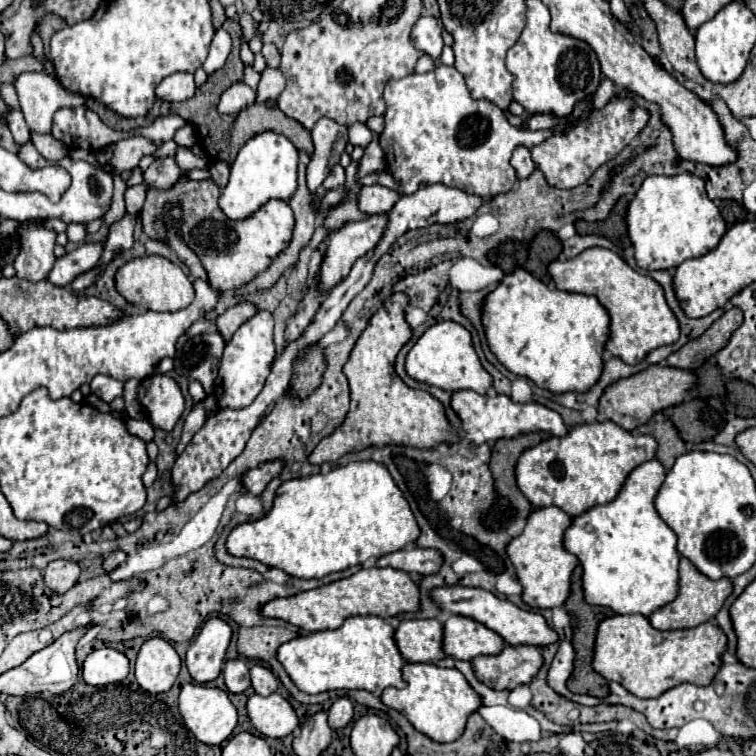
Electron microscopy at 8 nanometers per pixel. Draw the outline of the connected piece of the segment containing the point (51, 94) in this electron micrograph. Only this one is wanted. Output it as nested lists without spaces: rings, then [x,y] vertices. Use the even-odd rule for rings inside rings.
[[[20,73],[14,79],[20,109],[26,123],[36,133],[50,133],[52,115],[62,107],[80,107],[86,103],[82,93],[64,89],[56,77],[42,73]]]

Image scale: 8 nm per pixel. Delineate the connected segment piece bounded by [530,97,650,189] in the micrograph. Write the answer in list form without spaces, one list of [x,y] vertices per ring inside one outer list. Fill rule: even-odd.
[[[612,97],[600,111],[590,111],[588,119],[574,123],[566,131],[554,133],[530,149],[536,167],[544,173],[548,185],[558,189],[572,189],[582,185],[600,165],[610,163],[634,135],[638,135],[650,121],[650,113],[638,107],[632,97]]]

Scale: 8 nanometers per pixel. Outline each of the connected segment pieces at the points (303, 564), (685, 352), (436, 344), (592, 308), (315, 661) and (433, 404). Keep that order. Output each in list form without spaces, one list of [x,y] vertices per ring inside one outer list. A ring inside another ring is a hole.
[[[360,459],[336,467],[330,473],[284,481],[278,487],[272,507],[264,517],[240,523],[230,531],[226,539],[226,551],[234,557],[250,557],[268,567],[282,569],[292,577],[320,579],[332,571],[344,571],[348,567],[364,563],[370,557],[378,559],[380,555],[404,549],[408,543],[414,543],[418,535],[420,529],[410,511],[410,505],[392,481],[390,473],[372,459]]]
[[[738,307],[724,311],[724,315],[718,321],[714,321],[698,339],[692,339],[682,349],[672,353],[666,359],[666,363],[676,369],[700,367],[706,357],[714,355],[714,351],[718,351],[718,347],[726,343],[726,339],[734,333],[734,329],[738,329],[738,323],[742,323],[742,311]]]
[[[438,321],[432,327],[428,327],[422,333],[422,337],[414,343],[414,347],[408,351],[404,367],[412,379],[440,387],[444,391],[470,389],[476,393],[486,393],[492,385],[492,377],[480,365],[480,359],[472,347],[470,333],[454,321]]]
[[[516,267],[512,273],[506,273],[496,289],[484,297],[484,301],[480,303],[480,319],[488,347],[496,355],[496,359],[508,371],[520,377],[528,377],[538,387],[544,387],[552,393],[586,391],[586,387],[590,387],[590,383],[596,383],[596,379],[600,377],[604,341],[608,339],[610,319],[606,315],[606,309],[592,295],[550,287],[532,277],[526,269]]]
[[[350,615],[338,629],[300,633],[282,643],[276,651],[290,679],[304,693],[324,693],[332,689],[366,689],[380,695],[386,687],[402,687],[402,665],[406,663],[394,643],[394,627],[374,615]]]
[[[392,293],[370,317],[344,365],[344,375],[350,383],[350,411],[330,435],[326,435],[310,453],[302,455],[304,461],[316,465],[334,461],[346,451],[364,447],[366,443],[402,443],[412,447],[430,447],[432,443],[444,443],[450,439],[442,403],[424,389],[410,389],[394,373],[394,359],[402,345],[412,337],[412,329],[404,319],[406,305],[408,297],[404,293]]]

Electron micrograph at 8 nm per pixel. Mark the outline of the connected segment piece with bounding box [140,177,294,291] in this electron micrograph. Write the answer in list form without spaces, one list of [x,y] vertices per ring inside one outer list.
[[[180,177],[180,181],[168,189],[166,193],[148,191],[144,207],[140,211],[140,219],[144,225],[144,233],[154,241],[166,241],[168,229],[164,223],[166,211],[174,205],[182,209],[182,221],[178,227],[178,235],[182,241],[200,257],[210,257],[212,261],[202,261],[202,267],[208,273],[208,281],[214,289],[228,291],[242,287],[244,283],[252,281],[258,271],[264,271],[270,265],[270,259],[286,247],[290,241],[290,231],[294,227],[294,215],[286,201],[270,199],[250,217],[238,221],[230,221],[218,207],[218,185],[212,179],[194,181],[190,177]]]

